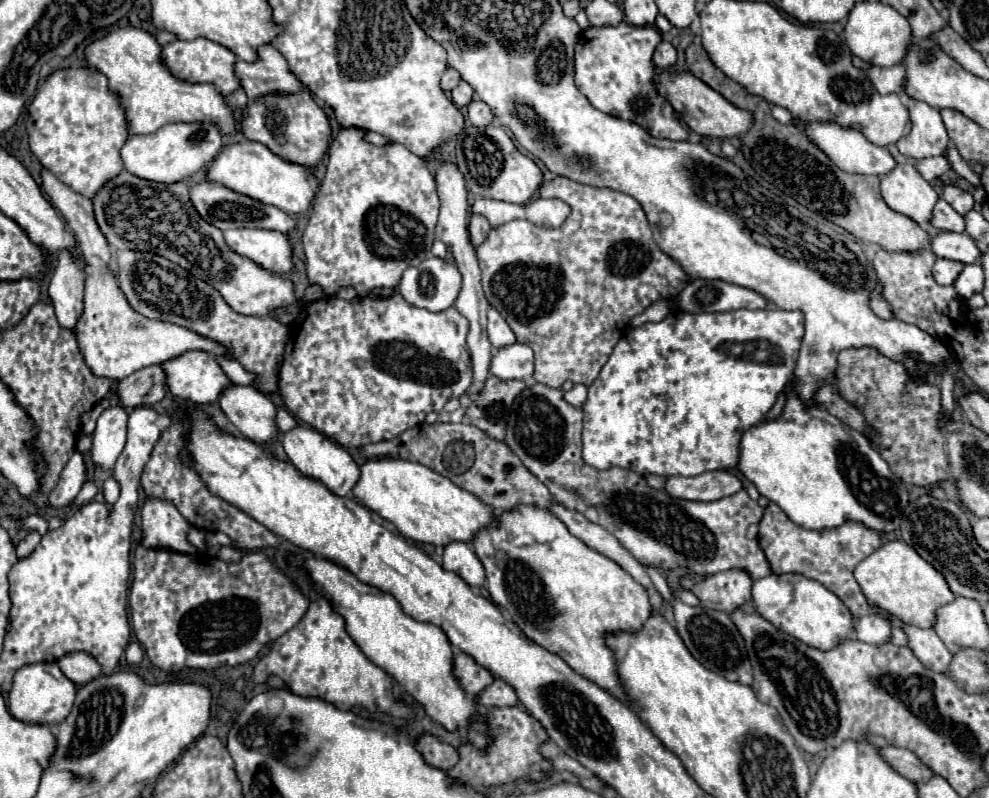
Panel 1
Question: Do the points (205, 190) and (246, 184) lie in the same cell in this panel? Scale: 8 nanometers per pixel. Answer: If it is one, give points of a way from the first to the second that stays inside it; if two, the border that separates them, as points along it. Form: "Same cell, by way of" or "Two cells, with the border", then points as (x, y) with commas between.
Two cells, with the border (205, 176), (207, 180), (221, 183), (224, 187), (252, 197), (256, 201), (274, 205), (274, 207), (278, 207), (278, 209), (294, 217)

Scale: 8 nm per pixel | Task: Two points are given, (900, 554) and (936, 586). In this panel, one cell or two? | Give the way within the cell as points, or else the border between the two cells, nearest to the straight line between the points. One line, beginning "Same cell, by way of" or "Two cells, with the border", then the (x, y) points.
Same cell, by way of (912, 560)

